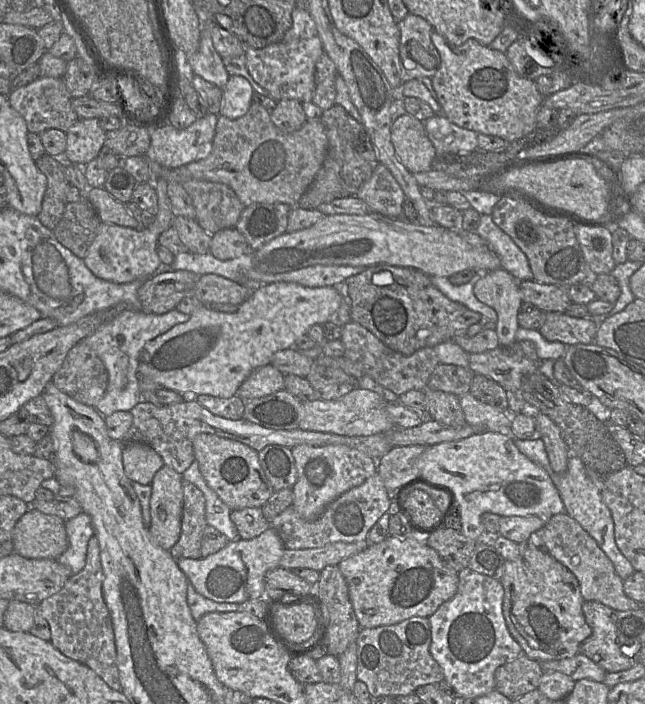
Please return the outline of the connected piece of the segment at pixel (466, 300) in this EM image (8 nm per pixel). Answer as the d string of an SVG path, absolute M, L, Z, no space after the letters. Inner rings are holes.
M477 272L469 282L459 286L453 285L448 278L442 276L432 276L430 280L450 300L461 303L470 310L478 312L497 323L495 310L479 301L473 292L474 285L483 275L484 272Z

